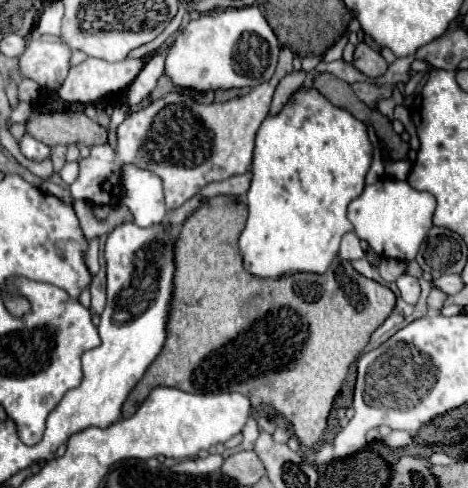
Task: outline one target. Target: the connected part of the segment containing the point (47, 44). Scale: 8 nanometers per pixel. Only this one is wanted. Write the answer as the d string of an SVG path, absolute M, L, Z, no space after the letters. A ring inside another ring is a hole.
M45 34L27 44L27 50L19 58L19 70L41 88L57 90L71 68L69 60L71 48L59 36Z

